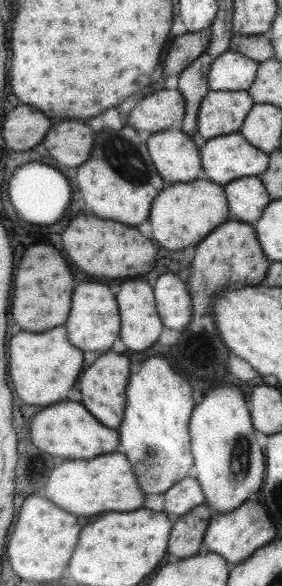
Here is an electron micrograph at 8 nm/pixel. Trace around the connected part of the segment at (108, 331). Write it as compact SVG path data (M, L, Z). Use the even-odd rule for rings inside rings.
M79 283L73 289L71 297L71 311L65 321L67 327L67 339L73 347L81 351L97 351L97 349L109 349L113 345L113 339L119 335L120 316L117 302L109 287L99 283Z

